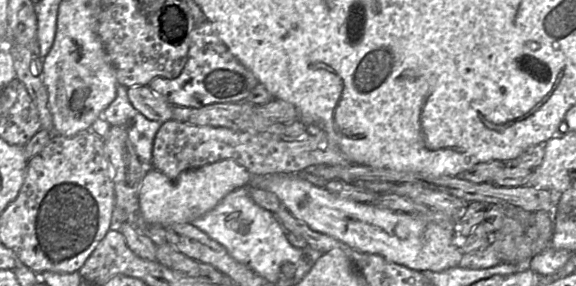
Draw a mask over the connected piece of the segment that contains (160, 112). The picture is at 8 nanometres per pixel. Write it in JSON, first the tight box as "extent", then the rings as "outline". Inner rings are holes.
{"extent":[127,85,177,122],"outline":[[[148,85],[129,87],[127,95],[132,106],[146,118],[160,122],[172,120],[172,109],[177,106],[153,92]]]}

